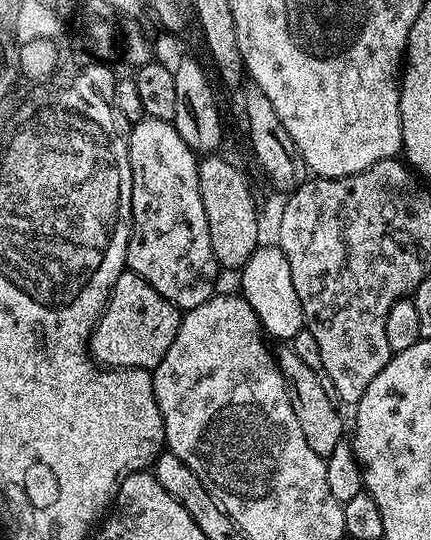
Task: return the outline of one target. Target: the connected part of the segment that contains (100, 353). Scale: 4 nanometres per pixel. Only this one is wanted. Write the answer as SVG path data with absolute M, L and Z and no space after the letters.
M125 269L112 287L108 304L92 330L90 354L104 369L155 369L162 357L166 357L166 349L174 345L181 318L179 307L166 301L166 297L162 297L162 293L158 293L158 289L151 287L142 277Z

